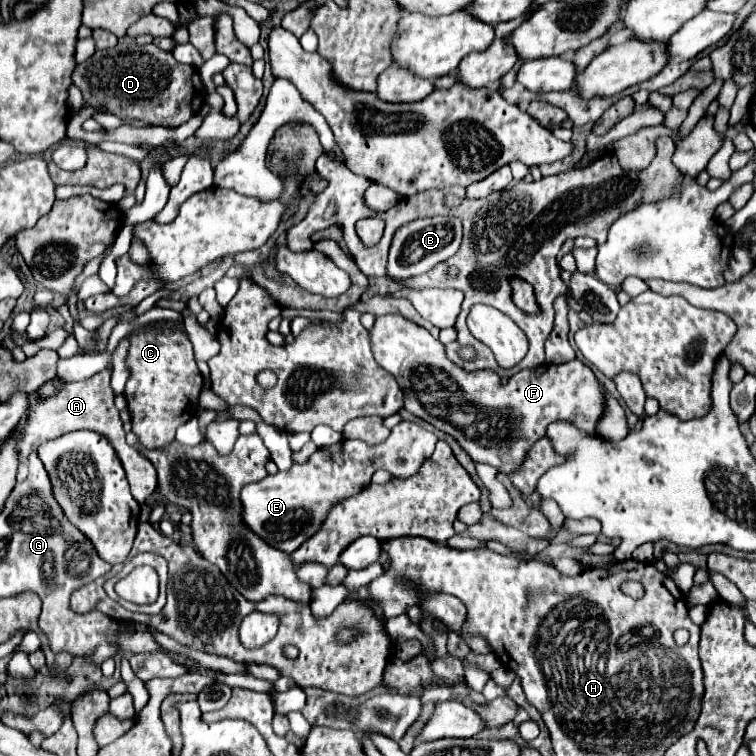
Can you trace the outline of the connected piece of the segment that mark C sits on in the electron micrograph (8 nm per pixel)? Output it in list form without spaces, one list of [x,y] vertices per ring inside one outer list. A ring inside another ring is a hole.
[[[146,328],[142,332],[134,332],[128,336],[130,348],[126,356],[126,366],[130,370],[130,378],[124,388],[124,398],[128,404],[130,420],[132,420],[132,432],[138,436],[140,444],[144,448],[164,448],[174,440],[176,428],[188,422],[194,416],[194,410],[198,406],[198,396],[204,386],[204,378],[196,366],[194,354],[192,354],[192,344],[188,340],[188,334],[184,328]]]

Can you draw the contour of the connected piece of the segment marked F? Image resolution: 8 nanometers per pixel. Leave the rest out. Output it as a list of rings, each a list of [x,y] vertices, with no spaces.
[[[378,316],[370,330],[370,340],[376,362],[384,370],[388,370],[402,388],[404,408],[414,416],[430,422],[434,428],[456,438],[456,442],[468,452],[468,456],[474,462],[492,464],[494,468],[498,468],[498,472],[504,474],[514,472],[522,464],[526,450],[546,434],[546,428],[552,422],[570,422],[582,432],[596,436],[596,426],[604,416],[606,392],[598,378],[592,374],[592,370],[584,366],[580,360],[572,360],[566,364],[542,364],[538,368],[520,370],[508,380],[506,386],[502,386],[500,376],[494,370],[466,372],[454,366],[446,358],[440,340],[432,338],[432,334],[426,328],[420,328],[418,324],[402,316]]]

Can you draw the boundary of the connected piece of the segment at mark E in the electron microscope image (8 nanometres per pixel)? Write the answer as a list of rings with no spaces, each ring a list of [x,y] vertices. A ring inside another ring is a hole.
[[[400,422],[392,428],[390,438],[378,446],[366,446],[360,440],[342,440],[334,446],[320,448],[308,458],[308,462],[294,464],[288,472],[278,472],[260,482],[246,484],[240,492],[242,522],[264,542],[270,542],[270,546],[282,552],[292,552],[314,534],[316,526],[336,502],[366,488],[378,468],[388,470],[398,478],[416,474],[420,464],[434,452],[436,440],[438,438],[432,432],[418,424]]]

